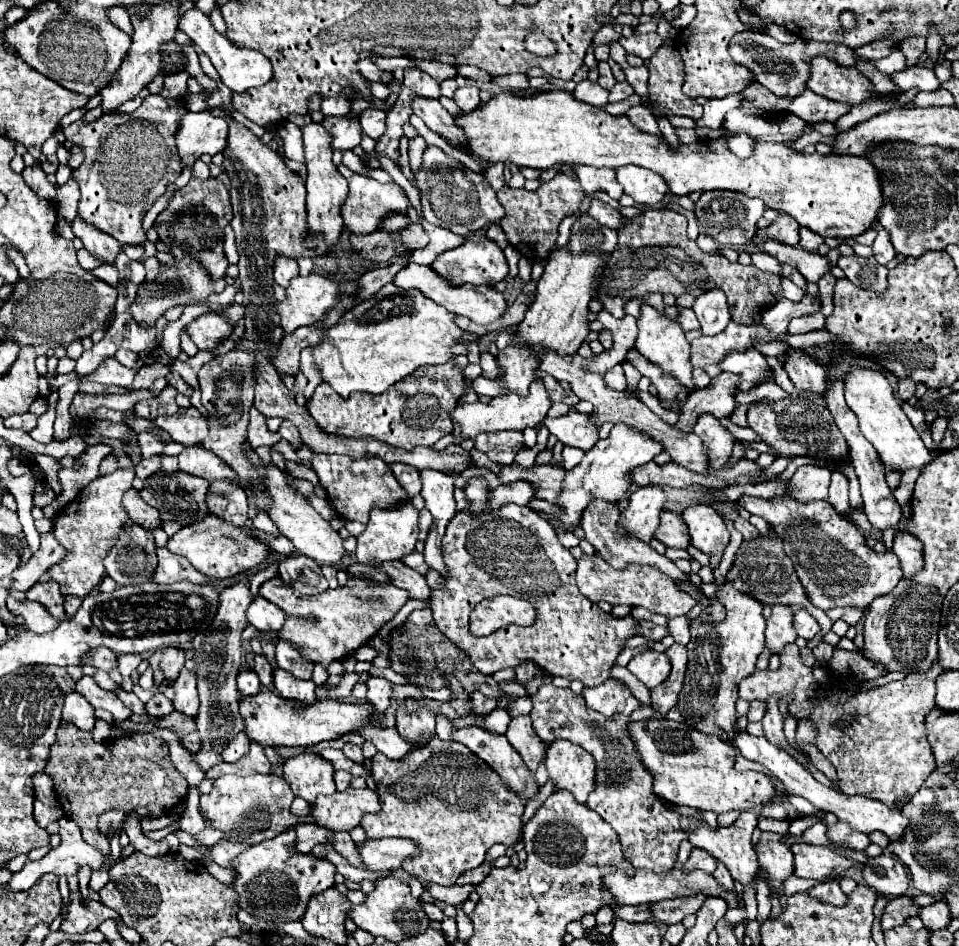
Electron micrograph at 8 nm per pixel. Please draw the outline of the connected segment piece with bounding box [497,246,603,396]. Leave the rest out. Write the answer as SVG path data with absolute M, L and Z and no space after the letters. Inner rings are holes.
M567 246L553 250L549 254L545 272L537 282L535 304L529 306L525 320L517 326L509 346L505 350L499 350L497 356L497 366L501 370L501 378L505 380L503 386L507 388L507 392L527 396L531 382L537 380L535 372L539 370L541 364L537 356L541 352L571 356L579 350L579 346L585 342L585 336L589 334L587 312L589 312L589 302L593 300L593 288L601 268L603 268L603 256L599 254L575 256L569 252ZM537 348L541 348L539 354Z

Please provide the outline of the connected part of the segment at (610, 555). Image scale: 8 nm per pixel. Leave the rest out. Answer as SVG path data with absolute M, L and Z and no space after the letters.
M603 500L599 502L593 502L587 510L585 510L585 516L581 518L581 528L585 530L585 540L589 544L593 544L593 548L597 550L597 554L609 562L613 568L617 570L625 570L627 566L631 564L645 564L645 566L653 566L657 568L661 574L669 576L669 580L673 580L673 584L679 588L679 590L685 590L689 596L693 596L697 600L697 604L701 602L703 594L699 590L699 586L695 586L691 580L689 580L689 574L681 572L675 562L667 560L663 554L657 554L649 544L637 544L637 540L617 540L617 518L619 518L619 510L617 510L617 504L605 504Z

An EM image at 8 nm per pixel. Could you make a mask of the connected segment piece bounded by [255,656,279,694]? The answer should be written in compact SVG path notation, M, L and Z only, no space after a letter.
M255 656L255 672L257 672L257 676L259 676L263 686L267 686L271 692L279 694L275 688L271 688L271 684L273 684L273 668L263 656Z

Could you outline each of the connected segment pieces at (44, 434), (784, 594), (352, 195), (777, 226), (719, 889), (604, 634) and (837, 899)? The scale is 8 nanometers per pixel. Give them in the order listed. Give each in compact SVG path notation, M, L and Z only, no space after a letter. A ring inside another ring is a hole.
M53 391L49 397L49 407L46 413L39 416L37 426L29 433L32 438L41 443L53 440L53 425L55 422L55 407L58 402L58 391Z
M773 536L773 542L775 544L767 544L767 546L743 546L737 550L735 554L735 560L733 560L733 566L729 568L729 572L725 574L725 582L731 582L739 592L745 592L749 596L753 596L755 600L759 600L761 604L765 606L775 606L775 604L785 604L785 606L801 606L805 608L819 624L821 624L821 632L817 637L808 642L808 648L812 649L816 647L820 642L824 634L831 630L833 622L827 618L825 612L821 612L819 608L815 608L809 598L805 596L805 590L797 574L795 574L795 568L793 568L793 562L791 558L783 552L783 542Z
M343 164L339 166L339 172L349 182L349 196L341 204L341 216L343 216L345 226L347 226L349 232L353 232L353 234L371 234L371 232L377 230L377 224L381 224L381 220L389 212L407 212L407 208L409 208L407 196L395 182L381 184L381 182L369 178L369 176L361 176L361 174L349 170Z
M779 214L779 218L771 226L767 226L763 230L757 230L755 236L753 236L753 244L761 244L761 242L767 242L767 240L777 240L781 244L797 246L797 242L799 242L797 220L793 220L791 216Z
M617 870L613 876L605 876L605 888L609 888L609 892L615 896L615 900L619 904L649 904L649 902L661 902L661 900L671 900L671 898L689 898L689 896L717 896L723 898L727 902L729 908L737 908L739 906L739 898L735 890L725 890L723 886L719 886L715 882L715 878L711 874L705 874L701 870L697 872L679 872L679 870L671 870L665 874L655 874L655 872L641 872L637 870L635 878L627 878L621 870Z
M469 478L469 486L463 490L469 498L467 508L477 508L477 516L469 524L461 524L461 512L451 520L443 544L441 554L447 568L443 588L431 590L429 608L433 610L433 618L437 628L457 646L461 648L471 664L481 674L495 674L503 668L515 668L519 662L533 660L551 676L563 676L567 680L581 680L585 686L599 686L611 678L611 668L617 664L617 656L623 652L625 642L637 636L637 620L629 614L625 618L615 618L603 612L595 602L585 598L575 582L577 560L571 556L567 548L563 548L557 540L553 526L541 518L537 512L529 510L527 506L507 504L497 512L481 512L481 504L485 504L485 496L489 496L485 478ZM499 594L507 594L513 598L529 600L537 606L537 620L529 628L521 628L515 624L503 626L485 638L477 638L469 632L469 614L485 598L493 598Z
M837 880L817 884L815 888L809 890L809 896L811 896L811 898L817 898L819 902L833 904L833 906L841 906L841 904L845 904L845 900L847 900L847 896L845 896L843 890L839 888L839 882L837 882Z

